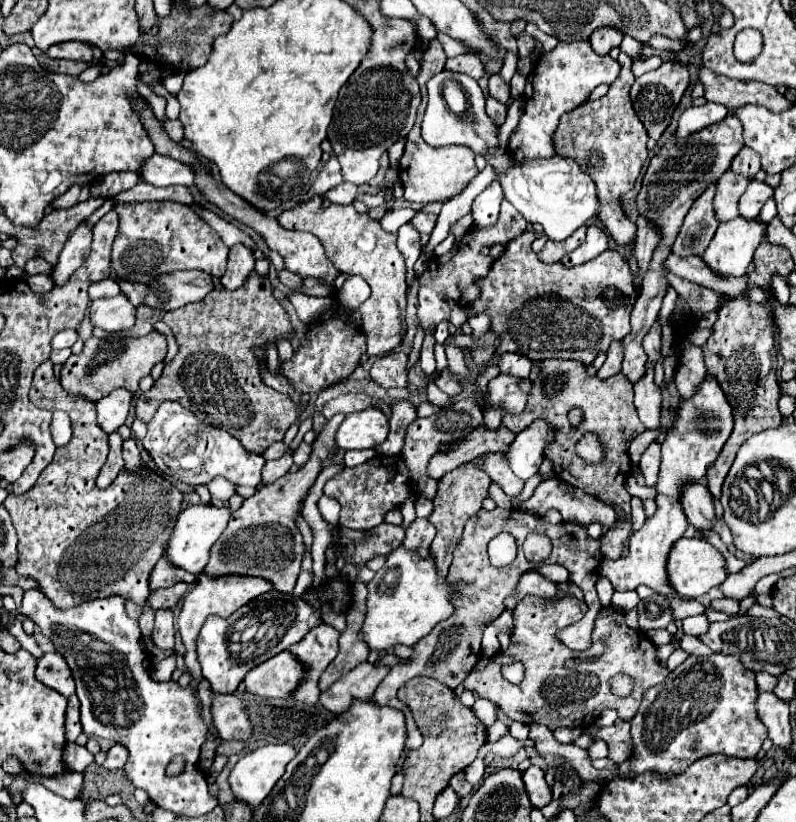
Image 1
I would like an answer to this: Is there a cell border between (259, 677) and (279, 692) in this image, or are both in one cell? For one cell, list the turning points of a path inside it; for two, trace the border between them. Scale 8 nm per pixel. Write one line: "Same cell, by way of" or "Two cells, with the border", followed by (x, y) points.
Same cell, by way of (271, 682)

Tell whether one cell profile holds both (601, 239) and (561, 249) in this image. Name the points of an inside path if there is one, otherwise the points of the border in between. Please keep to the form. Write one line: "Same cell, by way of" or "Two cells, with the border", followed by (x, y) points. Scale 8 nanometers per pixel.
Two cells, with the border (561, 262), (567, 255), (570, 255), (570, 252), (573, 252), (576, 248), (580, 247), (580, 244), (583, 244), (587, 227)

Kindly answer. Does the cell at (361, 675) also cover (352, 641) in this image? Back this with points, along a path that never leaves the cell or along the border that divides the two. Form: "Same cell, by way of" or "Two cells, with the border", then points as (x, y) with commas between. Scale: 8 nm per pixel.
Two cells, with the border (321, 691), (327, 690), (336, 680), (339, 680), (344, 674), (356, 668), (358, 664), (367, 662)

